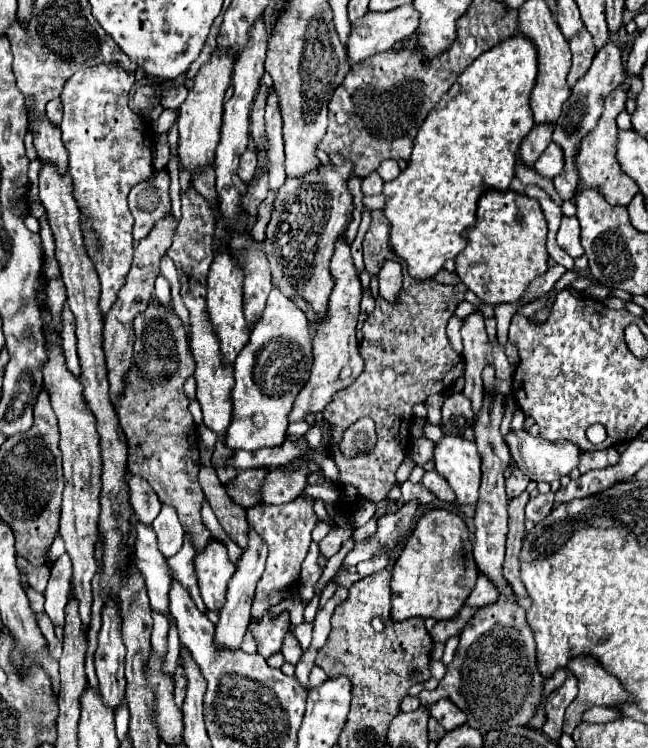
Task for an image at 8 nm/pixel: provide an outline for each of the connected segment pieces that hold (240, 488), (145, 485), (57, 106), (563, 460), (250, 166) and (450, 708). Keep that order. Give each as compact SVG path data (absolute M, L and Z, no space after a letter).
M265 468L239 472L231 482L225 484L229 498L243 508L251 508L251 506L259 504L261 502L261 484L263 484L265 476L267 476Z
M131 476L129 494L131 494L131 506L135 510L137 520L143 524L151 524L161 510L161 502L159 502L155 490L151 488L151 484L147 480L143 480L141 476Z
M51 100L47 106L45 106L45 112L47 112L47 118L53 120L57 126L61 124L61 114L63 114L63 106L61 106L61 100Z
M509 430L507 436L505 436L505 444L509 446L509 452L511 452L511 458L513 458L515 466L529 480L535 480L535 482L553 482L553 480L559 480L561 476L569 474L579 464L581 450L575 448L575 444L571 444L569 440L549 442L549 440L543 440L541 436L531 436L525 430Z
M245 150L243 156L241 156L241 162L239 162L239 178L243 182L251 180L253 174L255 174L255 168L257 168L257 154L255 154L255 150Z
M439 700L439 704L435 704L435 708L431 708L431 716L447 732L451 732L451 730L455 730L455 728L465 724L463 712L459 712L459 708L455 708L455 704L451 704L451 700Z

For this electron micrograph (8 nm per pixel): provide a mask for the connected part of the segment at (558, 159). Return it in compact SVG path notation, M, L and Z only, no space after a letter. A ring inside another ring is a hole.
M551 142L547 146L547 150L539 156L539 160L535 162L535 170L541 174L541 176L547 176L547 178L555 178L561 170L563 170L563 150L561 146L557 146L555 142Z

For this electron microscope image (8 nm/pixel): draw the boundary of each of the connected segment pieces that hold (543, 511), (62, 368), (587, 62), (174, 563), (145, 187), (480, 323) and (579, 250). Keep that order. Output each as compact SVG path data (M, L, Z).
M549 492L549 494L539 494L539 496L535 496L535 498L529 498L529 502L527 502L527 506L525 506L525 516L529 518L529 520L533 520L533 522L539 522L539 520L543 520L553 508L551 508L551 496L553 496L553 492Z
M47 344L49 360L43 366L45 386L51 396L51 406L59 420L61 442L59 450L63 454L63 472L65 472L65 492L63 492L63 510L59 520L59 534L65 542L65 550L73 562L71 576L71 596L79 602L79 616L83 620L83 628L89 628L91 622L91 580L97 572L95 560L95 544L99 540L97 520L99 520L99 494L101 494L101 452L99 452L99 434L95 430L95 418L91 416L87 404L83 404L81 384L67 370L63 352L59 344Z
M581 28L571 40L569 40L569 46L571 46L571 54L573 54L573 66L567 74L567 84L573 88L575 82L587 72L587 68L591 66L593 58L595 58L595 44L593 44L593 36L587 32L587 28Z
M187 534L183 548L181 548L173 558L169 558L167 562L169 562L169 568L171 568L173 578L177 578L177 580L191 592L191 598L193 598L197 608L202 613L206 613L206 606L201 596L199 596L197 576L195 576L195 572L193 572L193 556L195 556L195 548L193 548L191 536Z
M159 170L159 174L155 178L151 178L147 182L139 182L129 194L129 208L135 216L133 240L137 244L139 240L143 240L149 234L155 220L161 220L171 208L167 172Z
M480 311L465 318L465 324L461 328L463 336L463 358L465 358L465 388L463 394L473 402L475 414L479 412L479 404L483 402L483 382L481 372L485 366L493 366L497 378L511 380L513 368L503 346L497 342L489 342L483 315Z
M563 216L561 228L557 232L557 244L573 258L583 256L583 246L579 240L579 220L575 216L571 216L571 218Z

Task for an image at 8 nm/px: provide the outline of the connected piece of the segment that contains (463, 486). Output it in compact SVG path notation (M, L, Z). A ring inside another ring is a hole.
M445 436L435 444L435 470L455 490L459 504L475 504L479 494L481 464L473 442L461 436Z

